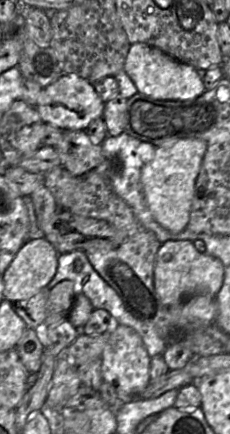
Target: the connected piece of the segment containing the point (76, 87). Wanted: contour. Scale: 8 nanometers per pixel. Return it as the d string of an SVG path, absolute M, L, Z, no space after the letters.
M66 74L42 88L34 108L45 124L61 130L84 130L92 121L102 118L104 106L105 102L90 82L77 75Z

